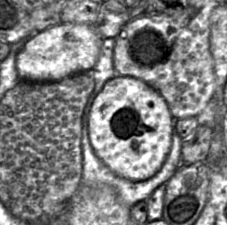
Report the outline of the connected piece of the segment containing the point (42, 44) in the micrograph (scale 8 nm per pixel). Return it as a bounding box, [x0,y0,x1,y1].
[16,23,103,82]

